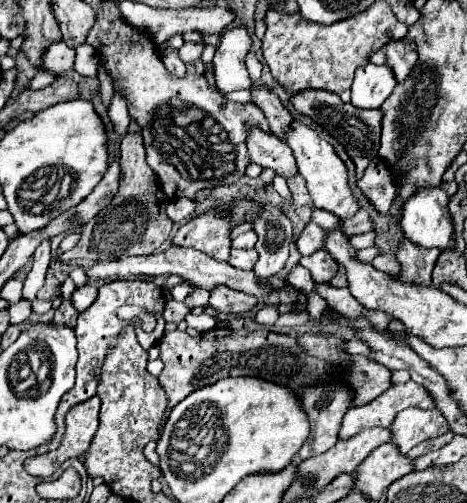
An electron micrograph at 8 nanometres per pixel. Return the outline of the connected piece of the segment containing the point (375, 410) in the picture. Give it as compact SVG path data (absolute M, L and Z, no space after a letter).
M412 380L404 384L394 384L384 394L380 394L374 402L366 406L348 408L342 420L340 438L350 438L360 430L366 430L372 426L390 426L398 412L412 406L436 408L436 402L434 398L430 398L430 392L426 392L426 388L418 386Z

